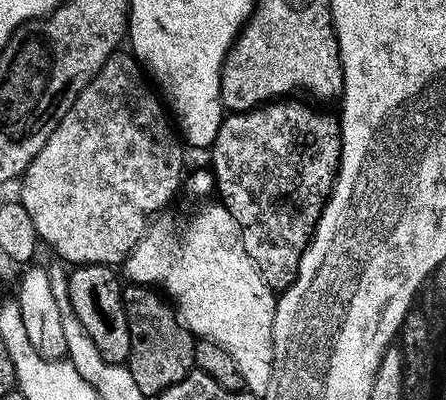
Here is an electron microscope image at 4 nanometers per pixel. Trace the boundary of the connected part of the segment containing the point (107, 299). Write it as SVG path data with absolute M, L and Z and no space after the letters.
M100 263L77 265L68 272L69 311L83 325L87 337L91 337L91 345L99 349L99 353L112 363L125 363L131 353L131 333L128 329L128 317L125 316L121 301L122 281L117 280L117 271L112 266Z

